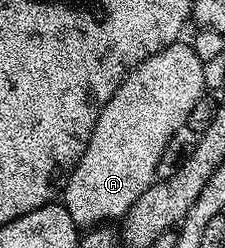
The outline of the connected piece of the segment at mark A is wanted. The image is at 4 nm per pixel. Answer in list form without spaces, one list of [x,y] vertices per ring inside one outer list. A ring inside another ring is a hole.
[[[177,41],[165,51],[152,55],[145,63],[139,63],[118,85],[114,97],[106,101],[94,125],[94,133],[90,133],[90,141],[62,192],[64,208],[70,213],[77,229],[91,229],[123,220],[134,201],[138,201],[138,197],[142,197],[142,193],[157,182],[156,170],[162,149],[166,149],[170,137],[174,137],[178,129],[187,127],[194,105],[205,98],[204,71],[206,64],[200,60],[198,53],[194,53],[191,42]]]

